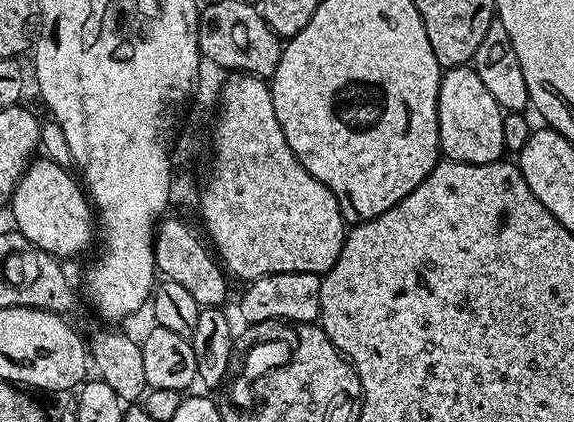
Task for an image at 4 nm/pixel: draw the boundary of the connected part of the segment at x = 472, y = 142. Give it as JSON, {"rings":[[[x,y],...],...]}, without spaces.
{"rings":[[[472,66],[450,67],[442,74],[437,101],[441,155],[455,163],[495,163],[506,154],[503,109],[487,93]]]}

